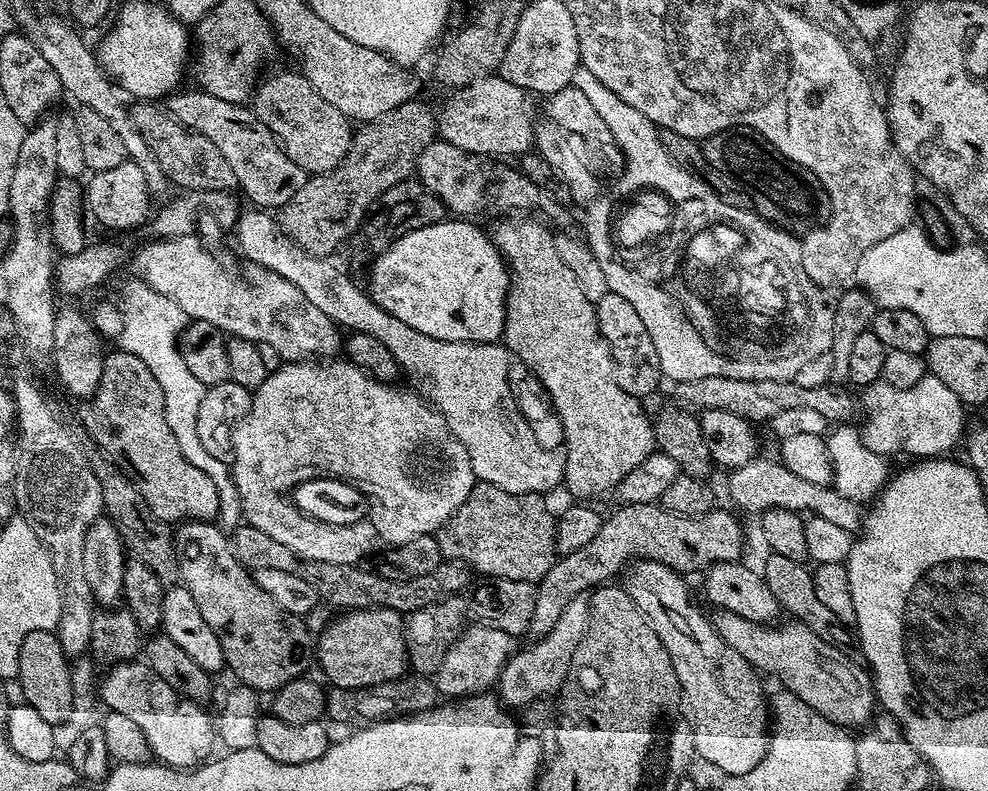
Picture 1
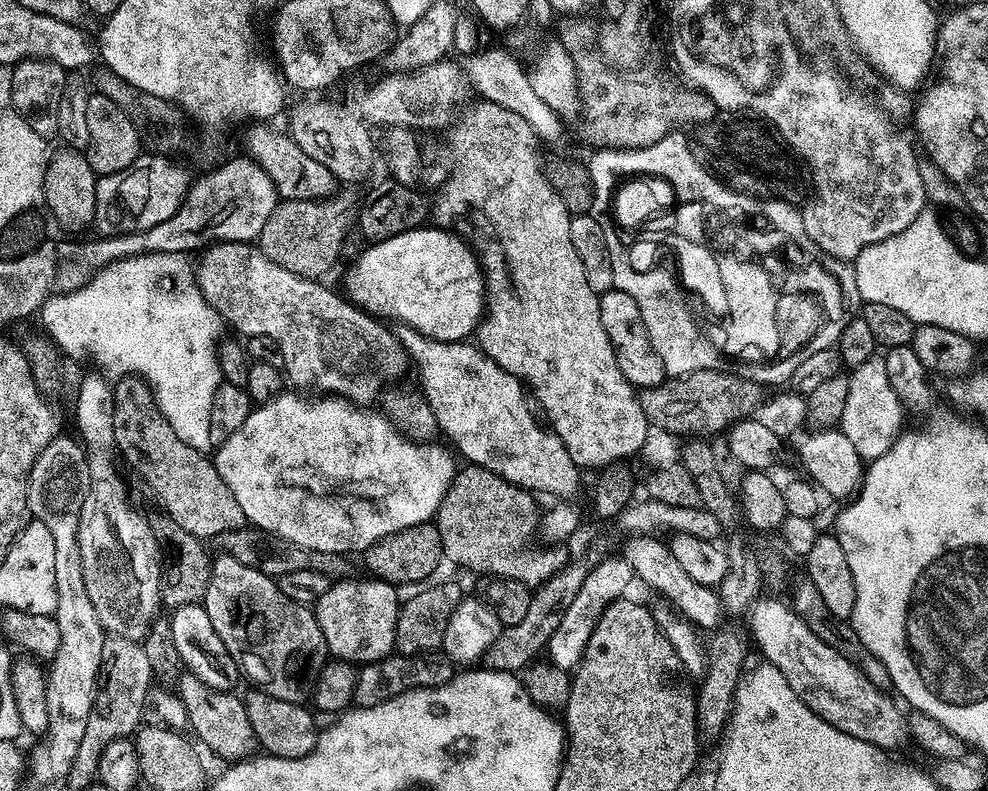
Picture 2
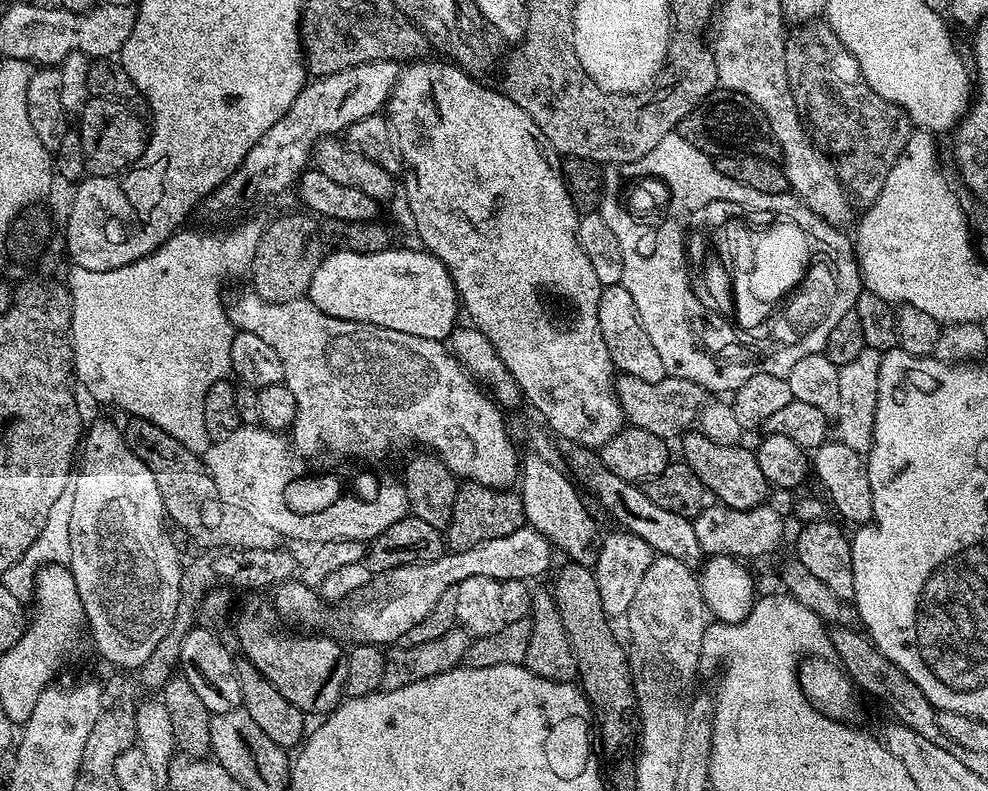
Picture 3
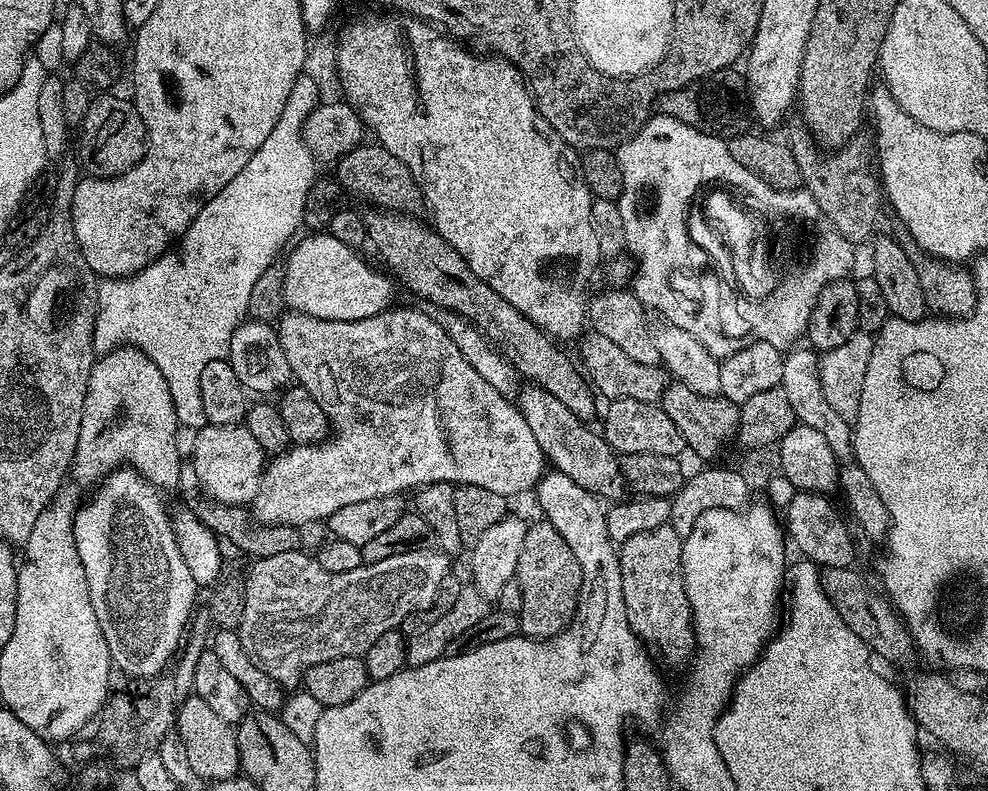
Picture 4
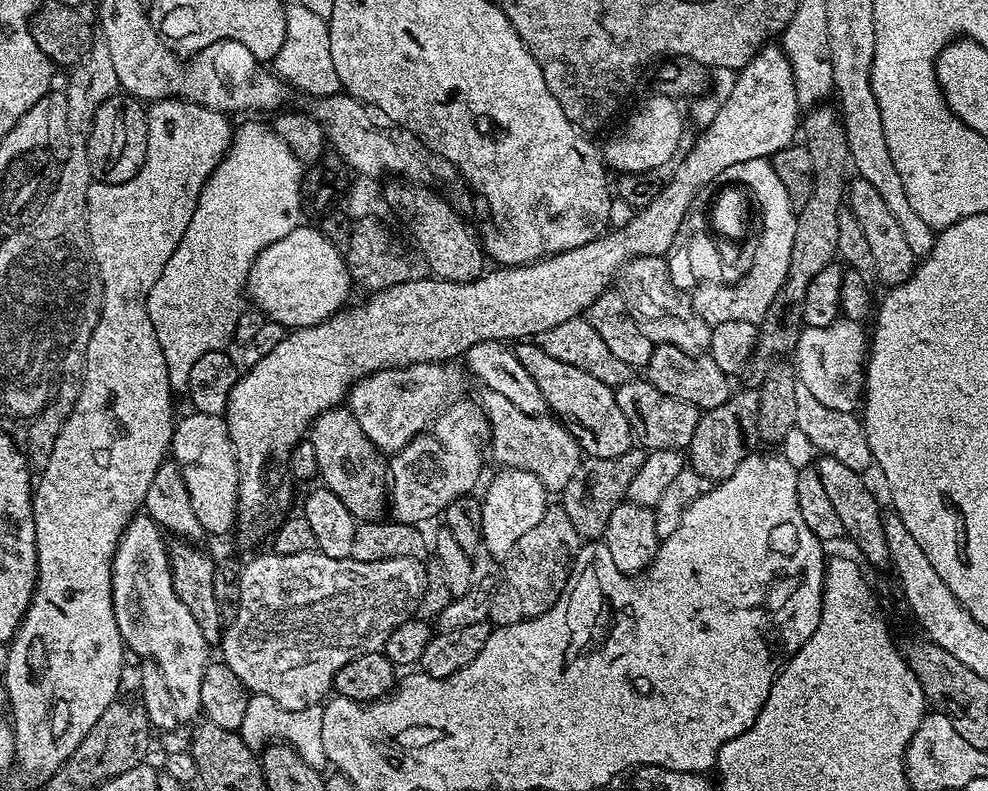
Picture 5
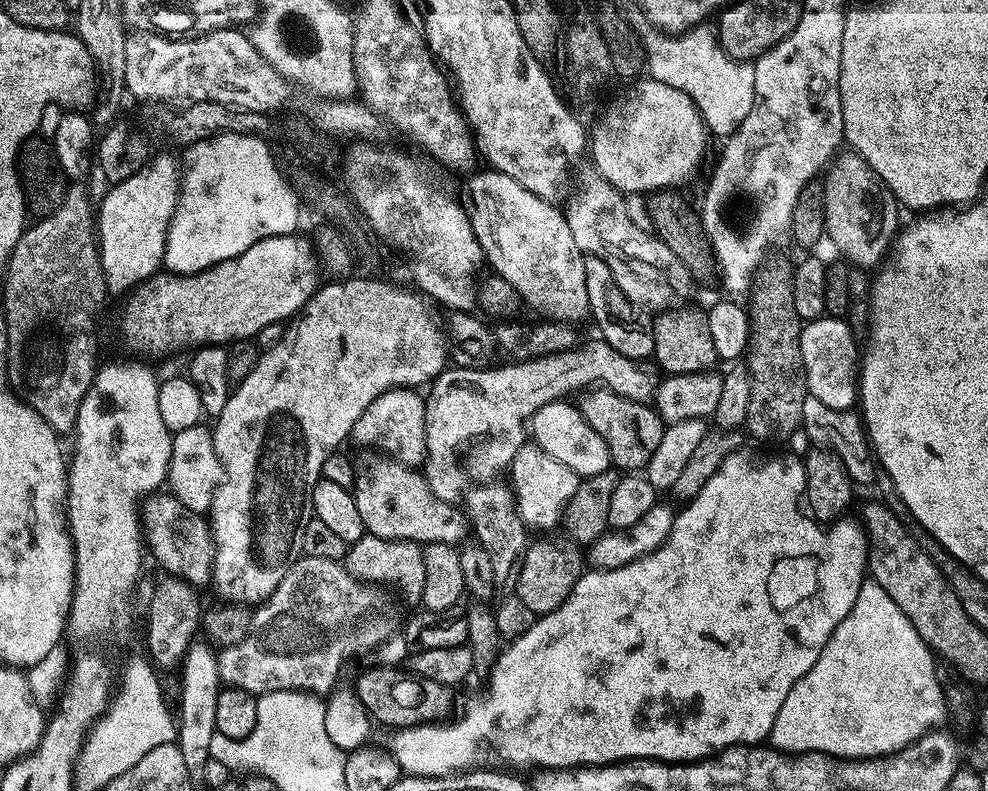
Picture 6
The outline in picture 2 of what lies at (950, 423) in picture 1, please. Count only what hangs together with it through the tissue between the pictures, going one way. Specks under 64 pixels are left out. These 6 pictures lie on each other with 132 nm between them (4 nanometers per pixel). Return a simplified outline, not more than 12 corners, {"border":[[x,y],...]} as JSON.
{"border":[[883,355],[851,369],[838,425],[864,462],[900,435]]}

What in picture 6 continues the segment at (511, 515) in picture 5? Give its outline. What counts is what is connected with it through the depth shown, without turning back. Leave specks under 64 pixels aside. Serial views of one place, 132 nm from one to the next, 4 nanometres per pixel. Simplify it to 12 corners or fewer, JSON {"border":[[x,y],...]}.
{"border":[[531,442],[510,465],[528,530],[559,525],[582,481]]}

